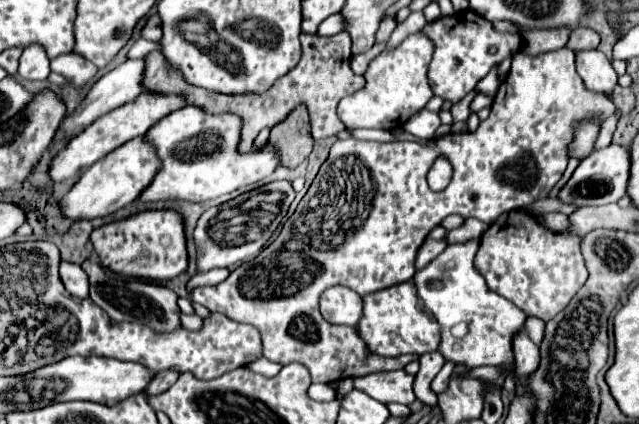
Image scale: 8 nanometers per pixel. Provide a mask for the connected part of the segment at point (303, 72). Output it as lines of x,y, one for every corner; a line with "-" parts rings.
342,31
342,33
332,35
332,37
320,37
320,35
306,35
304,33
304,35
300,35
300,41
302,41
302,59
296,65
296,69
292,69
288,75
278,79
278,83
262,95
216,95
212,91
192,87
192,85
184,83
178,73
174,73
166,67
166,61
160,55
160,51
150,51
150,55
144,57
146,59
146,71
142,77
142,87
150,93
182,95
186,105
196,105
196,107
204,109
206,113
214,113
214,115
216,113
234,113
234,115
238,115
242,119
238,151
242,151
242,153
252,149
252,141
256,139
256,135
262,129
272,129
276,123
282,123
282,119
286,119
286,115
290,115
292,109
298,105
308,107
312,139
314,141
326,139
326,137
332,137
344,129
344,123
336,115
336,105
342,97
352,95
358,89
362,89
364,77
356,75
350,69
350,57
352,57
350,33

